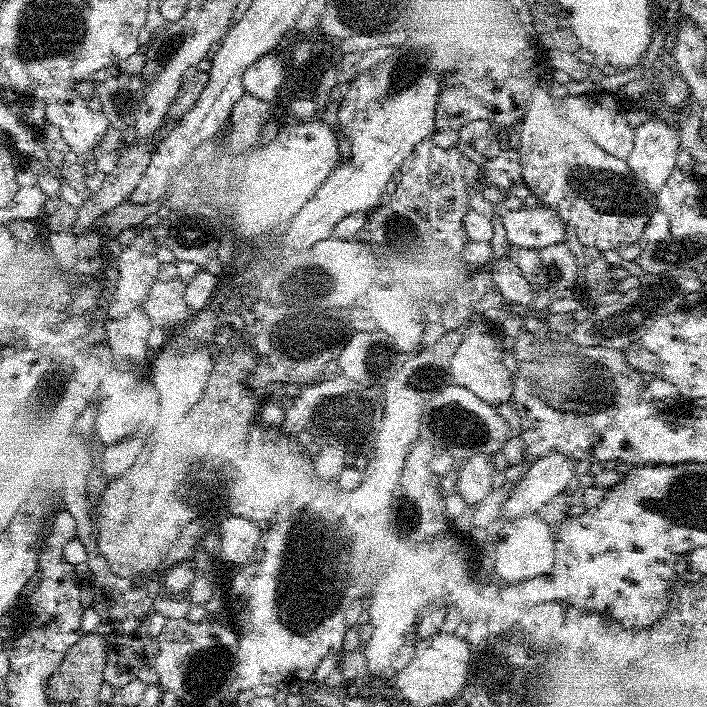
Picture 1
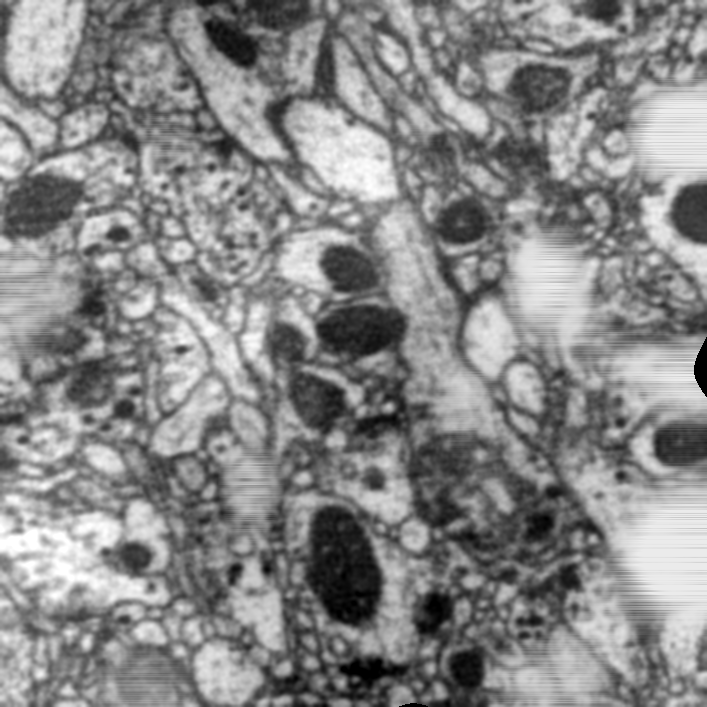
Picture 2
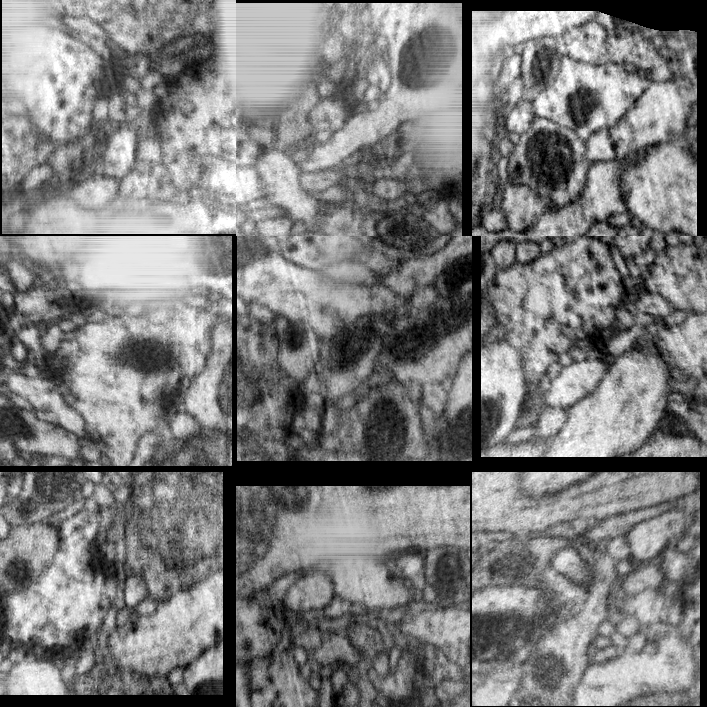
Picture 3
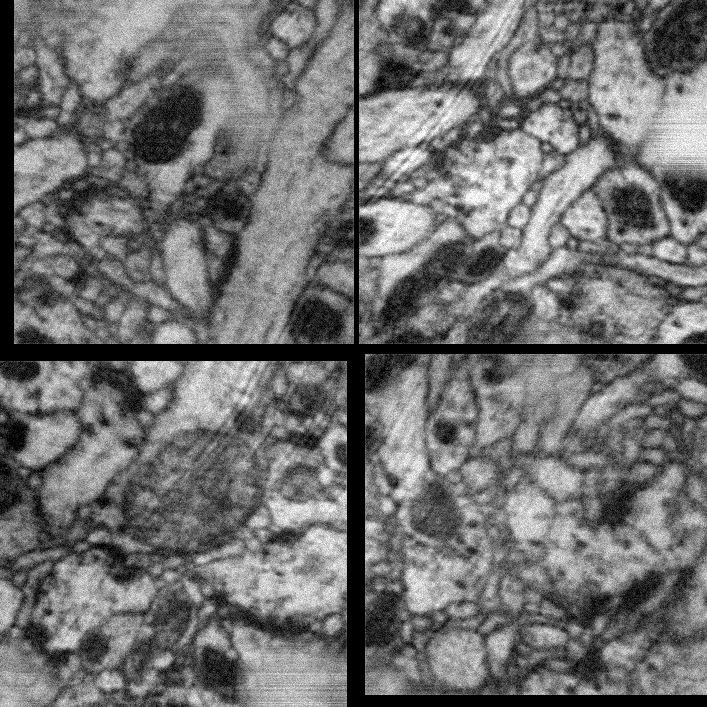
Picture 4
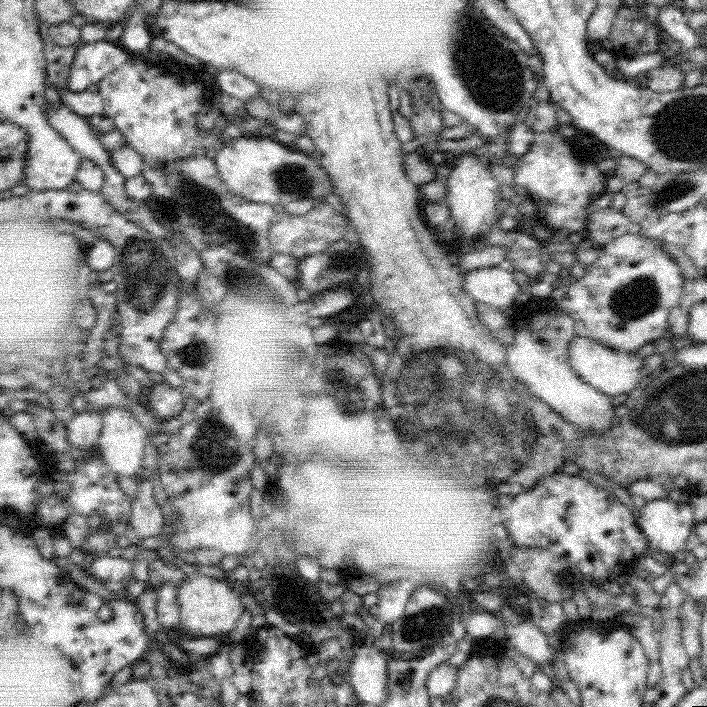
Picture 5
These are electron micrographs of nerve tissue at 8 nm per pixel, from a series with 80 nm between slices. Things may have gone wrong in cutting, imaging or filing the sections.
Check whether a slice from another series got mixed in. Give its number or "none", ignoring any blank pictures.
none

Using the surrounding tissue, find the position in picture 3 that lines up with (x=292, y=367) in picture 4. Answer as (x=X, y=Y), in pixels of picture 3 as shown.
(x=359, y=435)

